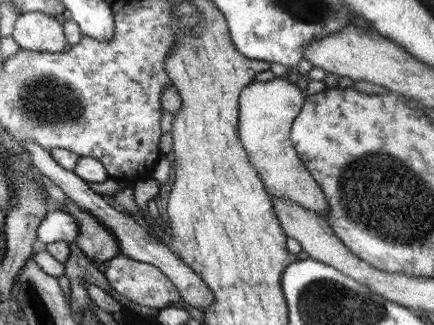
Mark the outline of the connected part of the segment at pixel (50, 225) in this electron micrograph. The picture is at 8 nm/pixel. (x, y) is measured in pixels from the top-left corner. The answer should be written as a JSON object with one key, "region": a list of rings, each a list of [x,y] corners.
{"region":[[[61,209],[50,210],[37,229],[39,246],[43,247],[52,242],[65,241],[68,243],[78,240],[79,225],[75,217]]]}

